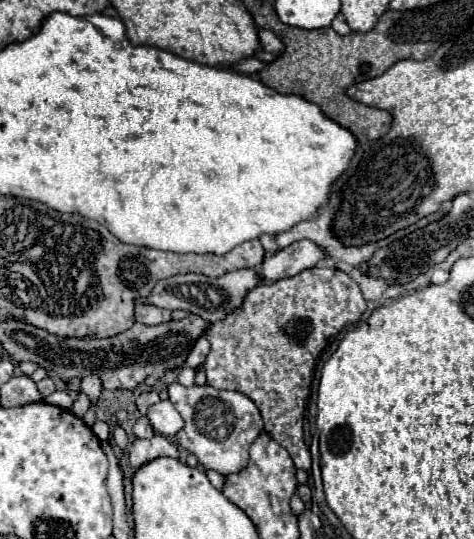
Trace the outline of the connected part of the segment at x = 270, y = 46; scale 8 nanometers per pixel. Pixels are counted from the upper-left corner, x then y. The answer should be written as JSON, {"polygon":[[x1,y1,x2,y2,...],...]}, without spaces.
{"polygon":[[259,29,259,39,261,39,261,47,265,53,273,53,273,55,281,55,283,53,283,43,281,39,269,31,269,29]]}

